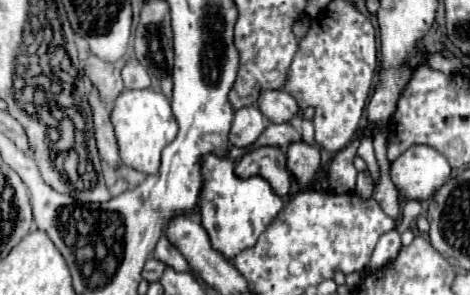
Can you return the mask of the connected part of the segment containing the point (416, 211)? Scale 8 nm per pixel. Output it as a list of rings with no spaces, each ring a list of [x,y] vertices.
[[[407,201],[402,208],[402,222],[399,227],[395,226],[395,229],[402,233],[409,228],[412,221],[415,221],[422,212],[422,205],[419,201]]]

